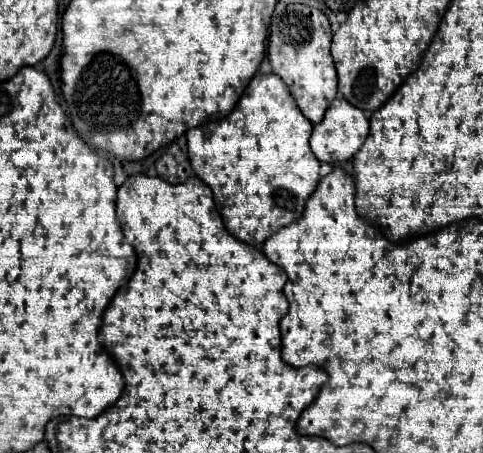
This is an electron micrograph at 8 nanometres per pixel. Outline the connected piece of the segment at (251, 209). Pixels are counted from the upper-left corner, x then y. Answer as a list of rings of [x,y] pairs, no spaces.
[[[255,74],[229,116],[219,122],[207,122],[191,128],[185,134],[195,174],[213,190],[215,204],[227,230],[241,242],[261,246],[263,240],[303,214],[305,202],[319,182],[319,160],[309,150],[311,130],[313,124],[297,108],[287,84],[275,74]]]

